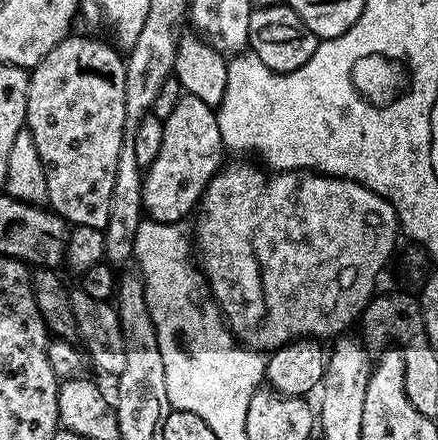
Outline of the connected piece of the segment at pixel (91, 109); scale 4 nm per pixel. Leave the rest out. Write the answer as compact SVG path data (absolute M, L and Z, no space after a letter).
M69 35L36 64L28 79L26 128L34 135L34 144L38 146L38 155L46 171L47 204L72 227L81 225L103 230L110 219L114 175L126 136L127 67L119 52L121 50L115 44Z

